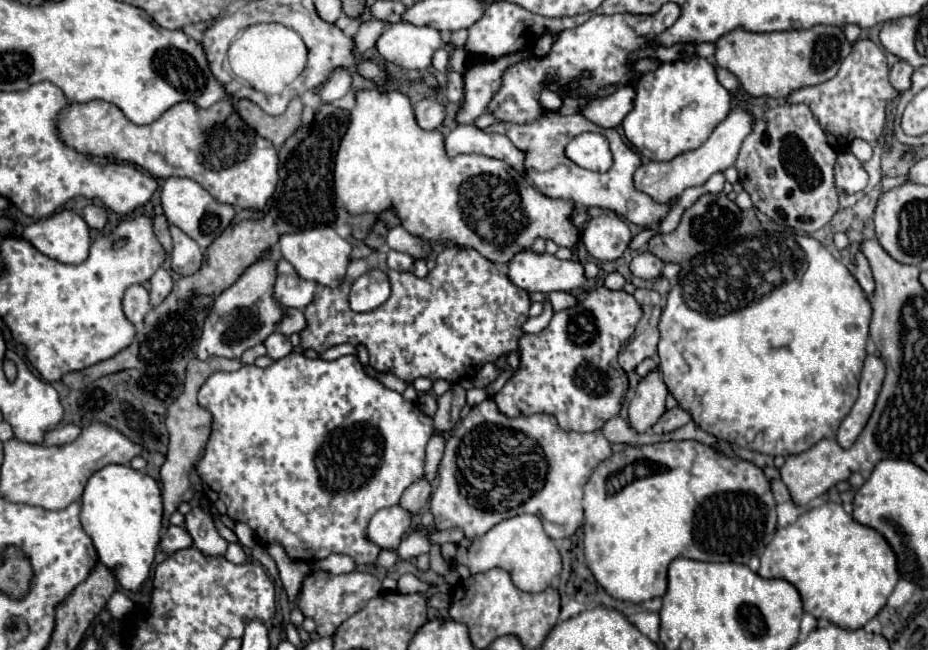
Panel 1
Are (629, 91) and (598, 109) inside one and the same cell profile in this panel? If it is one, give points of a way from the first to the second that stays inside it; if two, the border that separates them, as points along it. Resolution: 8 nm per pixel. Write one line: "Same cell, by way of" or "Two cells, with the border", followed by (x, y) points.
Same cell, by way of (613, 102)

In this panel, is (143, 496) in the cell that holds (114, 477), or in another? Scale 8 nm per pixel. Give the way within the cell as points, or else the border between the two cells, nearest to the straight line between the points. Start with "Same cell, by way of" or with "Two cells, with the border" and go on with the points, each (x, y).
Same cell, by way of (131, 487)

